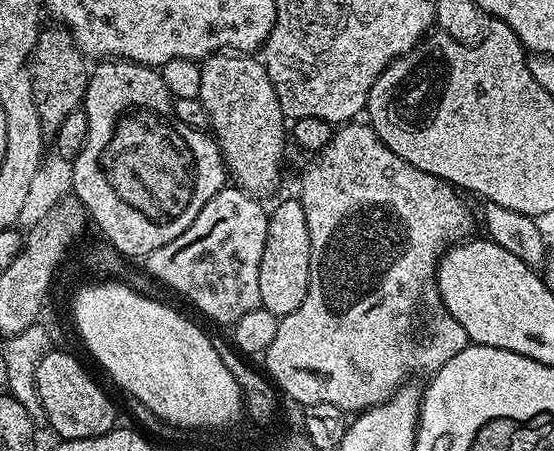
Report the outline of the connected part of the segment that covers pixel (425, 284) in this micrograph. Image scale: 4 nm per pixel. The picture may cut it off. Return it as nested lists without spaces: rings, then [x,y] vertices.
[[[347,123],[334,130],[331,142],[314,154],[311,166],[303,173],[303,182],[299,185],[297,200],[303,205],[305,211],[305,223],[309,223],[309,243],[311,244],[311,258],[309,259],[309,291],[297,307],[289,315],[279,318],[277,327],[277,339],[269,343],[265,360],[267,369],[265,373],[268,378],[277,386],[278,392],[284,398],[292,397],[300,407],[316,405],[317,403],[333,403],[343,413],[358,415],[373,409],[378,405],[386,404],[387,400],[396,391],[412,380],[414,373],[427,373],[434,375],[438,369],[445,367],[453,355],[457,355],[469,344],[465,335],[465,327],[449,315],[445,303],[441,299],[439,284],[435,281],[435,271],[444,253],[453,245],[466,241],[472,236],[471,233],[477,229],[477,217],[471,209],[462,201],[460,190],[447,182],[405,163],[376,135],[370,124]]]

